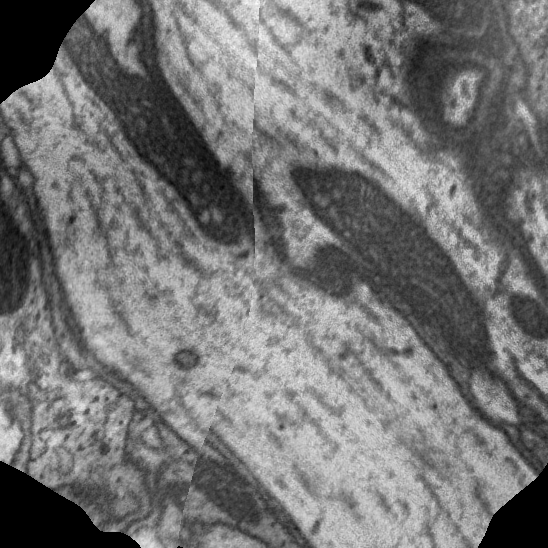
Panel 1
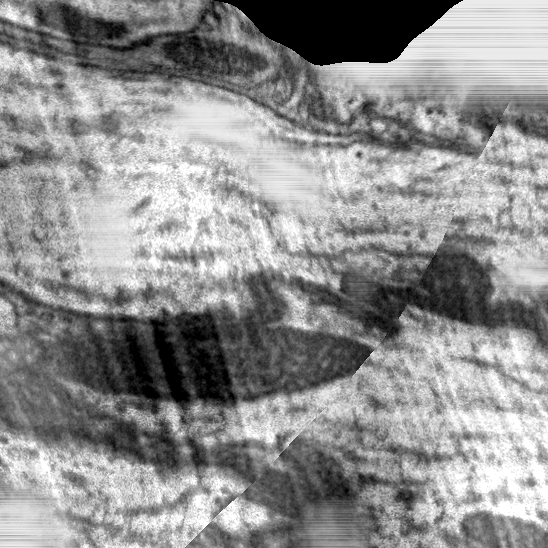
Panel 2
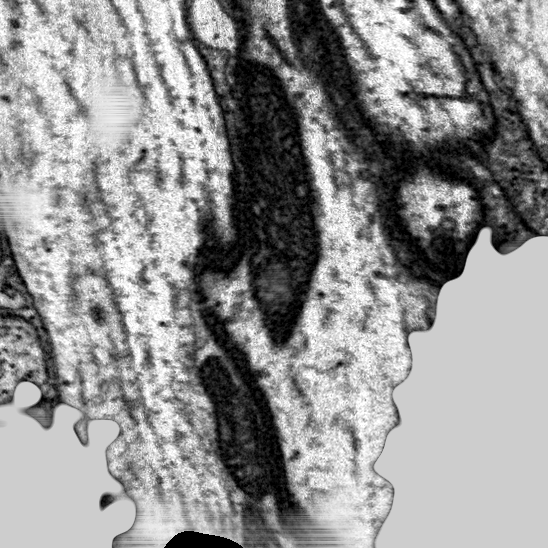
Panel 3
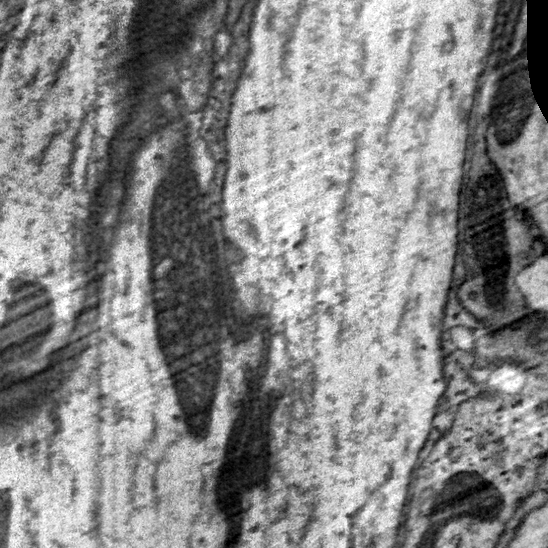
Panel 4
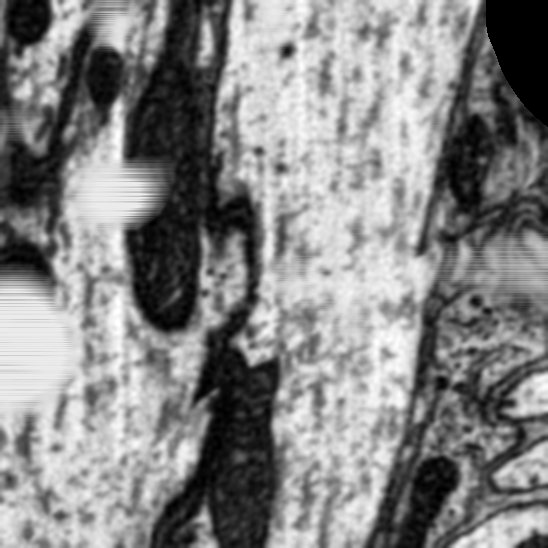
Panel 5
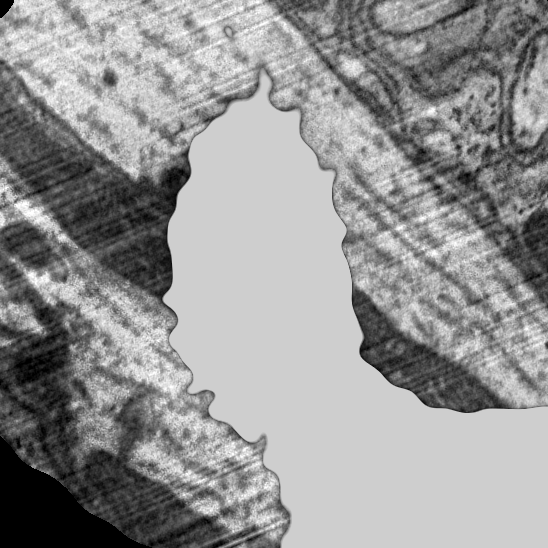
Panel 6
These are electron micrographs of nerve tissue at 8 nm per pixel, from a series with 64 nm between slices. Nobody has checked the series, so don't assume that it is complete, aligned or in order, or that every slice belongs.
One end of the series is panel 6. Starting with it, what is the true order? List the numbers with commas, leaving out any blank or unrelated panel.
6, 5, 1, 3, 2, 4

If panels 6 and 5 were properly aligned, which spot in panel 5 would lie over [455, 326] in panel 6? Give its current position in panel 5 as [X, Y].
[301, 455]

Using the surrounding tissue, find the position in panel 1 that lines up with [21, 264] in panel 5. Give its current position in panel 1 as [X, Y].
[458, 108]

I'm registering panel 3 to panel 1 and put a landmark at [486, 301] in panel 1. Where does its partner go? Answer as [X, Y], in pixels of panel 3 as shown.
[290, 70]

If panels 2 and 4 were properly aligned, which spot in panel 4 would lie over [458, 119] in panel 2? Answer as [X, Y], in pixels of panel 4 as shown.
[442, 468]

